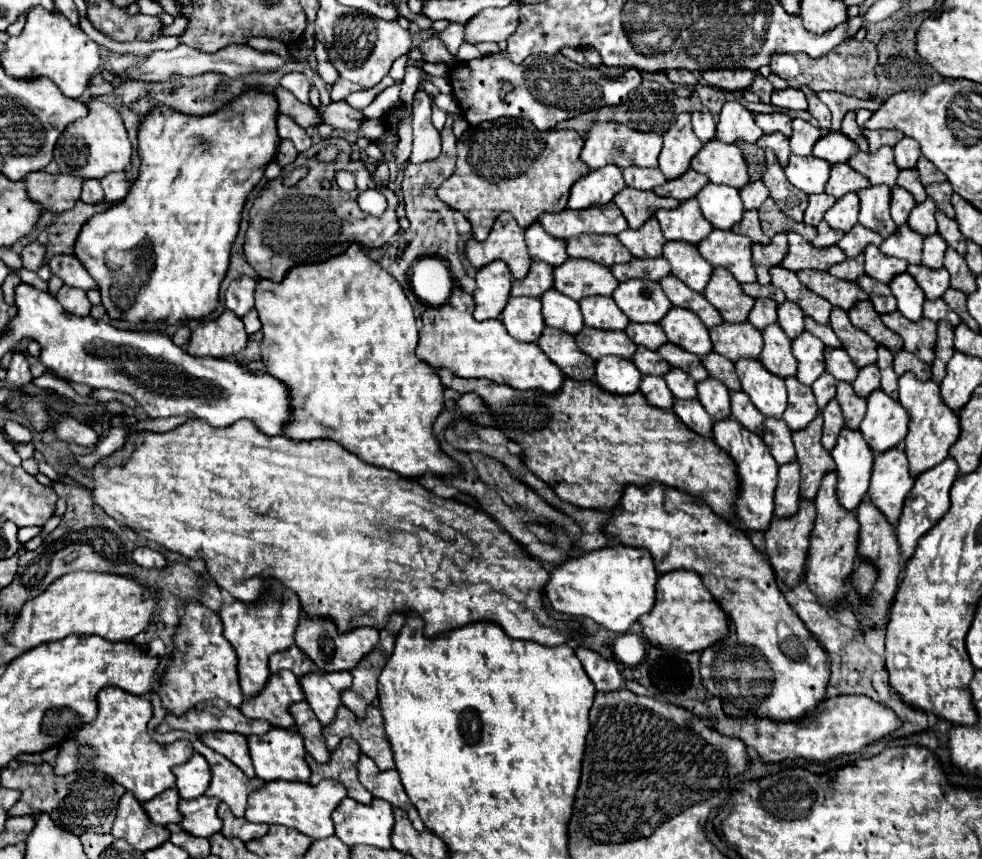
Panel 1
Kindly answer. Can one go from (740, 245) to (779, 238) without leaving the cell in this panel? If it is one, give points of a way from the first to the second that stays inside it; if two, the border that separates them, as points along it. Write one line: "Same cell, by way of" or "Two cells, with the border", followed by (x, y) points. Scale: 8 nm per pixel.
Two cells, with the border (753, 243), (751, 252), (757, 282)

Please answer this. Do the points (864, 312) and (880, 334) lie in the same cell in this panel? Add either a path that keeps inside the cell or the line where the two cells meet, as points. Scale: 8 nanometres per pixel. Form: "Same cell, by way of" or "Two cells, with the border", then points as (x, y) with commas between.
Same cell, by way of (872, 323)

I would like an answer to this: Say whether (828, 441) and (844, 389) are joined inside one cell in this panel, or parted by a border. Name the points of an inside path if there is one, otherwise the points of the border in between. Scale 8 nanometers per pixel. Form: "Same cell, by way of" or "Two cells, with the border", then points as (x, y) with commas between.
Two cells, with the border (835, 398), (837, 399), (837, 402), (840, 404), (841, 414), (843, 414), (844, 416), (845, 426)

